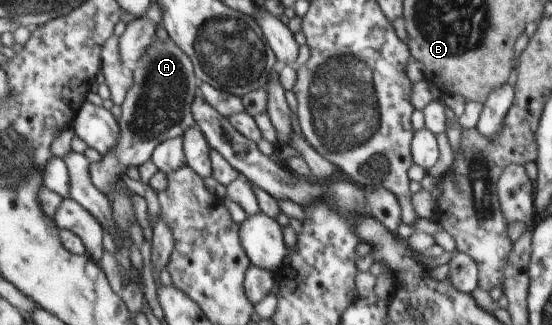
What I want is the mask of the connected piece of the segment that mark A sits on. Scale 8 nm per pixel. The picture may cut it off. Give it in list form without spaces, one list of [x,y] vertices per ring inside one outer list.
[[[157,37],[147,52],[139,58],[133,70],[133,86],[129,88],[125,101],[121,104],[123,112],[119,118],[120,134],[113,150],[102,156],[99,162],[90,165],[90,178],[101,192],[113,190],[121,182],[121,174],[129,168],[138,168],[153,155],[153,150],[161,142],[183,137],[185,130],[196,126],[192,116],[192,105],[199,95],[199,81],[194,74],[189,56],[171,40],[161,42]]]

